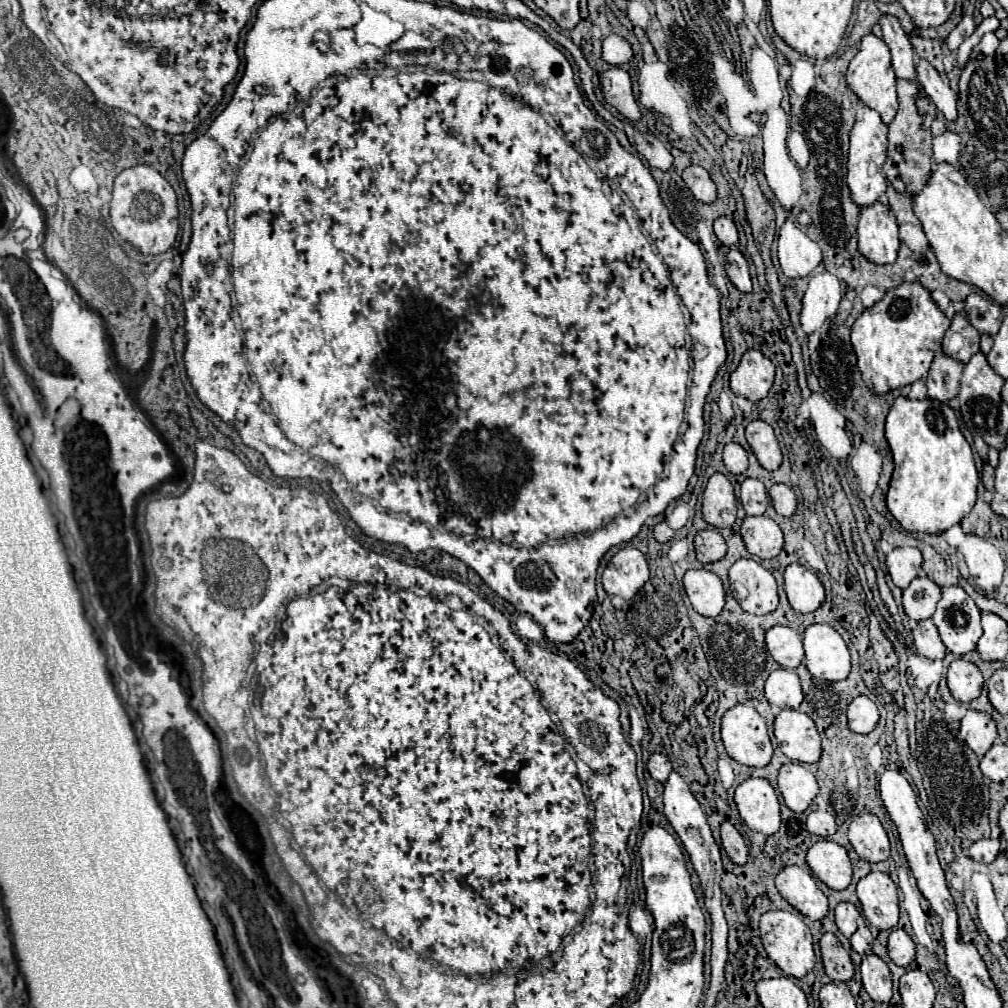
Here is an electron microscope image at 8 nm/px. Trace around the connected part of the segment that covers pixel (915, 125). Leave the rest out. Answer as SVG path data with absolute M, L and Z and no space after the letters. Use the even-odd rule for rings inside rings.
M897 81L897 101L899 101L899 111L889 123L889 133L887 133L887 159L883 163L883 173L889 179L889 183L895 187L895 191L905 193L915 197L927 183L927 177L931 175L933 169L933 151L931 151L931 133L921 129L923 117L917 113L915 105L915 95L917 95L917 83L909 81Z

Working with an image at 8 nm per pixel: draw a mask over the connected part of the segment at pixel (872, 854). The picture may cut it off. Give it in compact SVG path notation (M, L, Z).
M861 813L851 821L849 841L863 861L875 863L889 857L889 837L881 821L871 813Z

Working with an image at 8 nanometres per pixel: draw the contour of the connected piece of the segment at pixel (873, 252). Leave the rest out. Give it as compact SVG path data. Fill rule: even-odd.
M877 201L869 209L861 209L857 225L859 253L871 263L893 263L899 251L897 221L889 205Z

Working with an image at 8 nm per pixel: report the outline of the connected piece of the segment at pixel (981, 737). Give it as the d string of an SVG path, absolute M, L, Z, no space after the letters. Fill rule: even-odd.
M967 711L961 719L959 735L979 757L983 757L997 737L997 727L987 713Z

